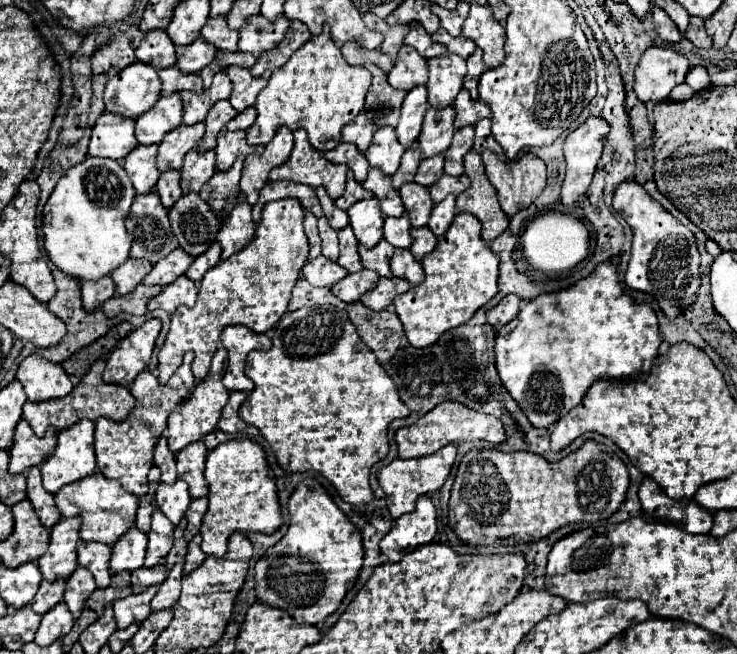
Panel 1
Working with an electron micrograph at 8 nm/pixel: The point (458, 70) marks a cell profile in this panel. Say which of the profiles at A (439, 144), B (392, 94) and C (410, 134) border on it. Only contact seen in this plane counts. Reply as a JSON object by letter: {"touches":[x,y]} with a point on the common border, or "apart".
{"A":{"touches":[441,107]},"B":"apart","C":{"touches":[427,95]}}

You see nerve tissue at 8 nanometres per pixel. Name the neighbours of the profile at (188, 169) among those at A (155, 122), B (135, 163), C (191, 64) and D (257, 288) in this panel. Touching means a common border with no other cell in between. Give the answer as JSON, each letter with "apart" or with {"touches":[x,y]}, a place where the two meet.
{"A":"apart","B":"apart","C":"apart","D":"apart"}

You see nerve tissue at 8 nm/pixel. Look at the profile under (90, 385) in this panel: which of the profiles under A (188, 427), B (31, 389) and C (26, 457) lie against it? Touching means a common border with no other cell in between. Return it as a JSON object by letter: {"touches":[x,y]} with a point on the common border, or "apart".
{"A":"apart","B":{"touches":[52,398]},"C":{"touches":[33,430]}}

